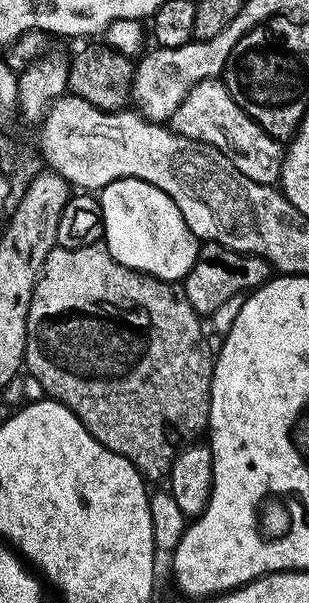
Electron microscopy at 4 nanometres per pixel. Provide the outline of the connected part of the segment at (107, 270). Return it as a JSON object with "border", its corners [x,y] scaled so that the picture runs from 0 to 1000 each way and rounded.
{"border":[[[333,406],[304,410],[269,410],[265,413],[201,413],[178,408],[168,418],[149,426],[149,433],[129,448],[123,466],[110,473],[110,486],[97,499],[97,519],[91,521],[91,551],[84,552],[84,579],[78,580],[78,609],[87,620],[123,625],[123,632],[136,632],[136,645],[146,657],[162,662],[184,662],[201,672],[214,672],[214,678],[227,678],[239,685],[239,692],[252,692],[252,698],[265,698],[265,705],[278,710],[311,730],[324,733],[343,745],[356,745],[369,751],[382,751],[395,758],[408,758],[408,765],[421,765],[440,774],[440,779],[466,789],[469,796],[492,798],[492,794],[524,796],[547,786],[553,771],[566,765],[576,748],[599,740],[612,731],[631,730],[631,721],[657,723],[673,705],[673,687],[680,685],[680,658],[686,657],[686,612],[693,607],[689,584],[673,584],[673,569],[660,564],[660,542],[650,524],[634,521],[634,516],[615,506],[615,499],[579,481],[570,483],[553,468],[537,463],[502,463],[492,456],[466,456],[456,449],[421,446],[408,439],[375,434],[375,428],[350,418],[350,411]]]}

